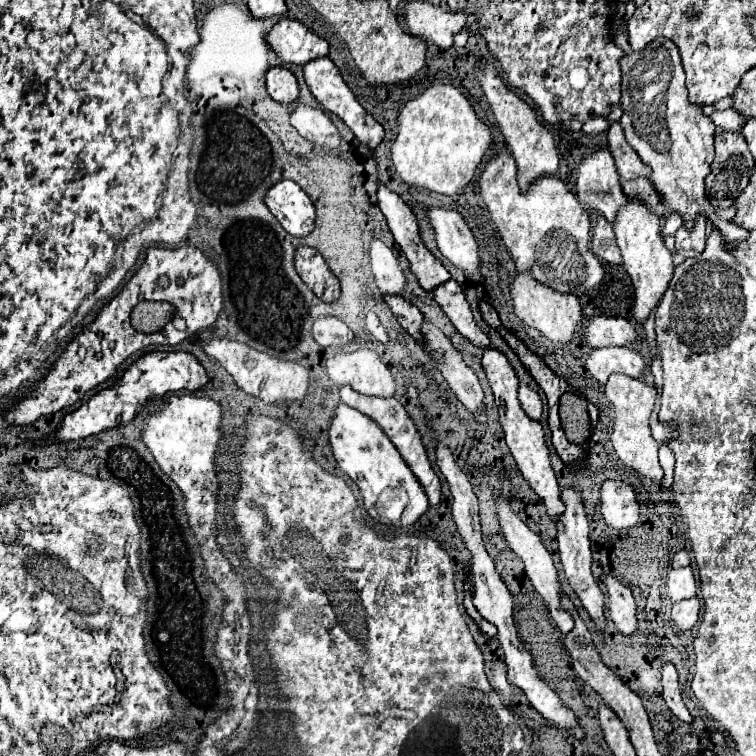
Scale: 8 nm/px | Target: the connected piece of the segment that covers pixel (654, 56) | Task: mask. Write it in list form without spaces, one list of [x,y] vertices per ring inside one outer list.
[[[656,40],[656,44],[650,44],[650,48],[640,52],[630,52],[622,58],[622,108],[624,116],[620,118],[620,126],[624,130],[624,136],[628,144],[638,152],[640,160],[652,170],[650,182],[654,190],[660,194],[660,200],[666,204],[666,216],[672,212],[678,212],[682,216],[684,228],[692,228],[696,222],[696,216],[702,216],[712,222],[714,228],[720,230],[724,248],[732,250],[738,242],[744,242],[748,238],[748,230],[742,226],[722,220],[716,216],[716,208],[708,202],[704,180],[710,174],[710,164],[714,160],[714,130],[716,126],[710,122],[708,116],[702,114],[702,108],[696,108],[688,102],[688,90],[684,86],[684,70],[678,56],[678,48],[670,40]]]

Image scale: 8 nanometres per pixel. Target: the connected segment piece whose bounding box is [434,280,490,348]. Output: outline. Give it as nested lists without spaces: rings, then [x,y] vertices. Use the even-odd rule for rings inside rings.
[[[450,280],[448,284],[442,284],[440,288],[436,288],[434,300],[436,300],[438,306],[444,310],[444,314],[450,318],[452,326],[454,326],[464,338],[468,338],[474,346],[486,348],[486,346],[490,344],[490,338],[476,326],[476,322],[474,322],[474,318],[472,318],[470,304],[466,302],[464,292],[462,292],[462,288],[458,286],[456,280]]]

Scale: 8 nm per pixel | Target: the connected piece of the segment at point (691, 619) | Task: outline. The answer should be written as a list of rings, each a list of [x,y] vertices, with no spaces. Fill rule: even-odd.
[[[688,598],[672,606],[672,618],[684,632],[692,630],[700,618],[700,602],[698,598]]]

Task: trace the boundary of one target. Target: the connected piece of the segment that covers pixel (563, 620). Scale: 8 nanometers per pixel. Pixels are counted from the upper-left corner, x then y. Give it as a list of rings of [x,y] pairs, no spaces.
[[[500,494],[498,496],[498,504],[496,504],[496,514],[498,514],[498,522],[500,522],[500,528],[502,528],[502,536],[504,536],[504,540],[508,542],[508,546],[514,550],[514,554],[524,562],[524,566],[526,566],[526,574],[528,574],[528,578],[532,580],[532,584],[534,584],[534,588],[536,588],[536,592],[544,598],[544,602],[546,602],[546,606],[548,606],[548,610],[550,610],[550,616],[552,616],[552,620],[558,624],[558,628],[560,628],[560,632],[566,636],[572,628],[574,628],[574,618],[570,616],[570,612],[568,610],[564,610],[562,608],[562,604],[560,604],[560,598],[562,598],[562,588],[560,588],[560,580],[558,580],[558,572],[556,572],[556,568],[554,568],[554,562],[552,562],[552,556],[550,556],[550,552],[546,550],[546,546],[542,544],[542,540],[540,540],[540,536],[536,536],[516,514],[514,514],[514,510],[510,508],[510,504],[508,504],[508,500]]]

